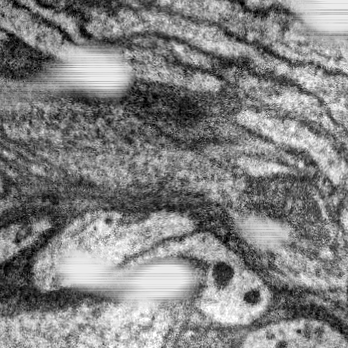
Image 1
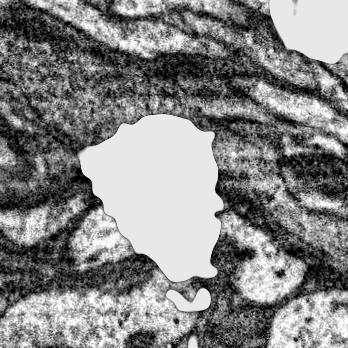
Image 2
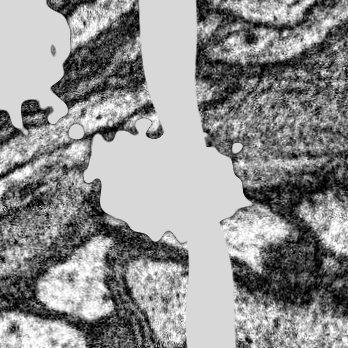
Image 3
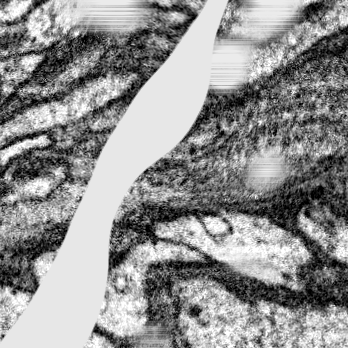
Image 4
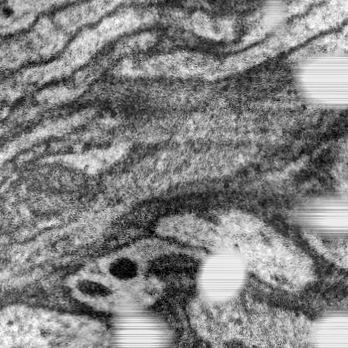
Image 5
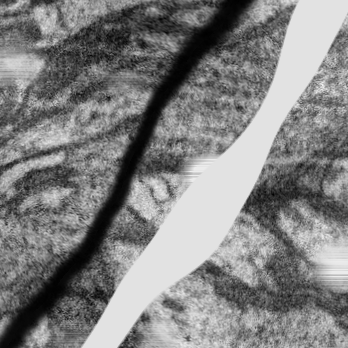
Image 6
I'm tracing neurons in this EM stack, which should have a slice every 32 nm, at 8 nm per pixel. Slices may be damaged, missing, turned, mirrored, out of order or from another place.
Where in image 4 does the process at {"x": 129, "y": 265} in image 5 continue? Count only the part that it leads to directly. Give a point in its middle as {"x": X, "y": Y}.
{"x": 122, "y": 310}

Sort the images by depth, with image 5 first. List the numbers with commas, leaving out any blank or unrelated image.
5, 1, 2, 4, 6, 3

